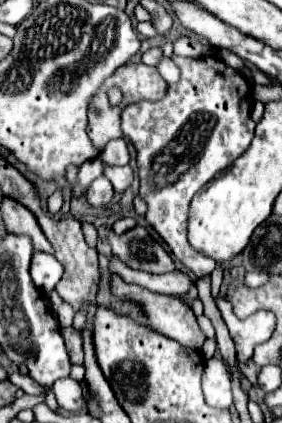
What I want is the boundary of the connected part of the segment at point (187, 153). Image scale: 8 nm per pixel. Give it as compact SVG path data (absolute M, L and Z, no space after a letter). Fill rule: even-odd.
M172 56L174 64L180 68L180 80L176 84L168 84L164 98L160 100L142 100L128 104L122 112L122 132L128 136L136 148L138 160L138 176L140 176L140 198L146 200L148 212L146 220L152 228L166 240L176 260L180 260L188 270L192 270L198 278L210 274L216 262L204 256L200 250L192 248L188 242L188 210L194 194L202 190L214 174L228 168L238 156L246 152L254 138L254 120L250 118L252 110L252 86L242 76L242 72L226 66L222 60L204 56L204 58L182 58Z

